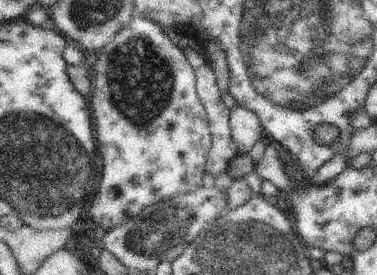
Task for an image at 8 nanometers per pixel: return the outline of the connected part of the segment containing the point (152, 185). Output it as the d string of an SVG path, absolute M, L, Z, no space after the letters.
M135 16L130 27L100 52L94 69L96 93L91 103L94 103L100 153L104 155L106 169L100 193L88 211L94 227L106 227L110 234L160 201L198 191L198 187L204 185L214 137L209 112L199 95L197 72L185 50L172 41L160 22Z

